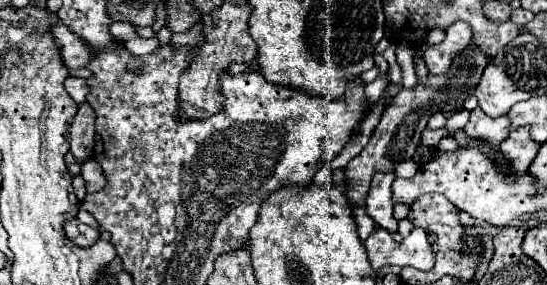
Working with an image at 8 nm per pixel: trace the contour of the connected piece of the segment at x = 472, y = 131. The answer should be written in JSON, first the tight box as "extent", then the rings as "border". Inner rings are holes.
{"extent":[465,108,509,168],"border":[[[475,108],[471,112],[471,120],[465,126],[465,132],[471,140],[483,142],[493,150],[493,158],[495,158],[495,166],[501,168],[503,166],[503,154],[499,150],[499,144],[509,136],[509,118],[501,116],[501,118],[489,118],[483,116],[481,108]]]}

